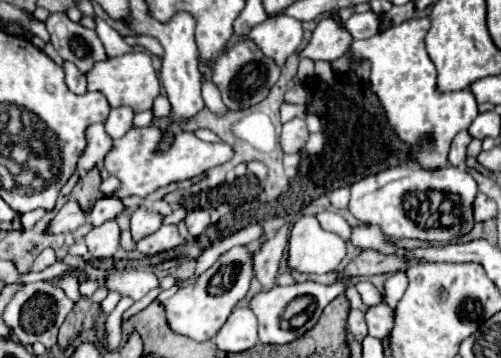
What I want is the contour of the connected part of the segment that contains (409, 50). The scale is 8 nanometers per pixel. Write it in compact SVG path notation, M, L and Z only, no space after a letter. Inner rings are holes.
M428 17L408 19L402 25L392 25L368 39L354 39L348 47L348 53L352 55L348 63L354 65L364 59L370 63L370 89L378 95L390 127L410 147L408 159L418 163L422 169L434 171L448 167L452 139L458 131L470 127L478 113L478 103L470 89L438 93L436 67L424 47L428 27Z

